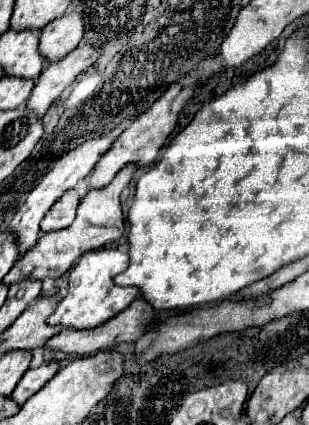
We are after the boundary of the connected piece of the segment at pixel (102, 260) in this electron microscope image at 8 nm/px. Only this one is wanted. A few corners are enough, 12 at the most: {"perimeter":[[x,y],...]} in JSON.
{"perimeter":[[119,248],[81,256],[51,324],[95,328],[139,288],[113,278],[129,266]]}

